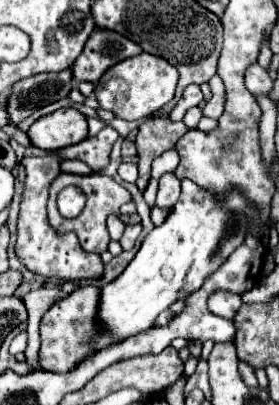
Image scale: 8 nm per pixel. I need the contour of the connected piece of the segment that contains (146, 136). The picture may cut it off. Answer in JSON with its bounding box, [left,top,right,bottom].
[136,118,186,190]

